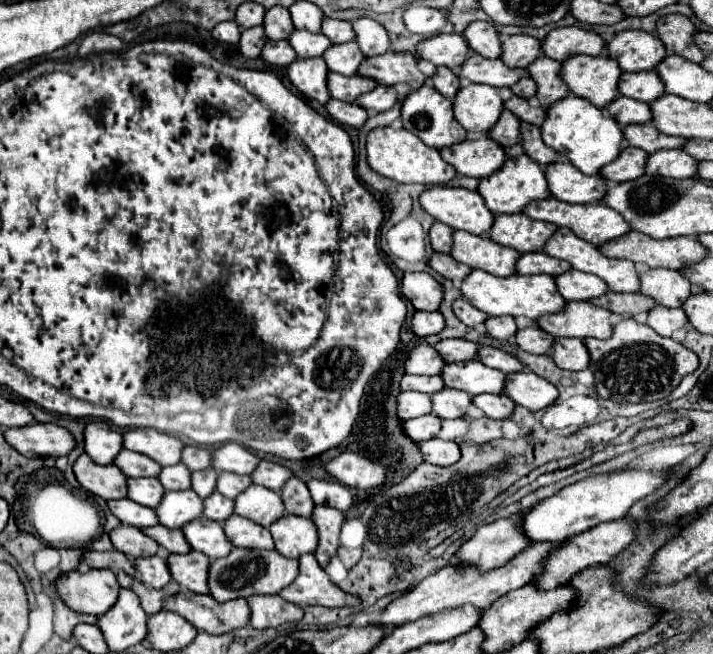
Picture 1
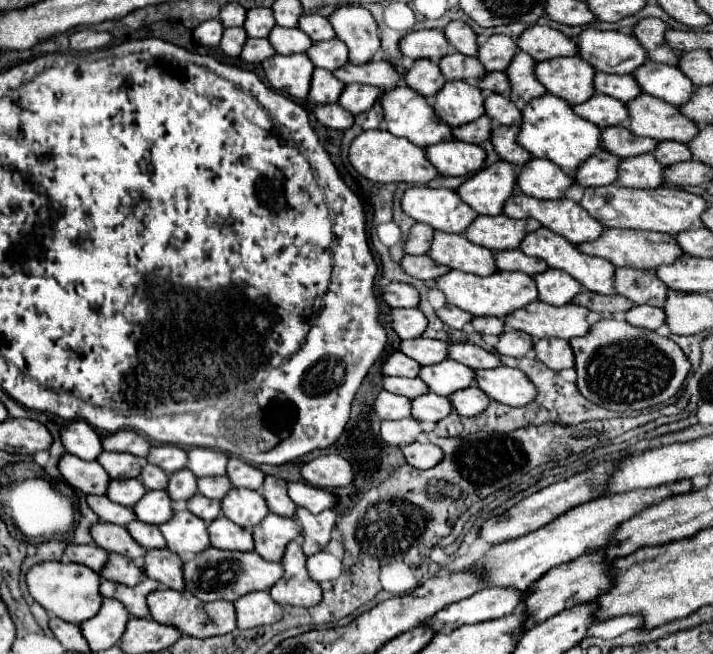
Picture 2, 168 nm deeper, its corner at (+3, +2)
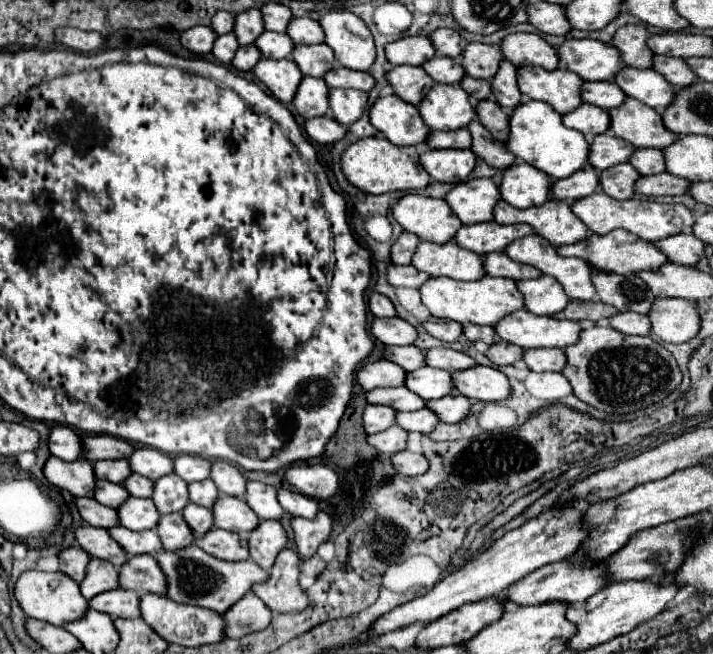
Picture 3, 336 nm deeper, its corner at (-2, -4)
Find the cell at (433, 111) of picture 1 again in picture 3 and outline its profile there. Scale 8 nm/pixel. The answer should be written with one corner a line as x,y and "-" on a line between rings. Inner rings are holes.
395,95
379,97
369,107
369,123
393,145
421,145
429,131
423,119
419,119
417,107
403,103

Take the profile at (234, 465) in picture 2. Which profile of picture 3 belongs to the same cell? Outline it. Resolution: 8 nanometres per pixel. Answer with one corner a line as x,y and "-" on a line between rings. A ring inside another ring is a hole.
213,461
211,475
209,477
217,485
219,493
225,493
225,495
233,495
233,497
241,497
243,499
243,487
245,487
247,479
231,463

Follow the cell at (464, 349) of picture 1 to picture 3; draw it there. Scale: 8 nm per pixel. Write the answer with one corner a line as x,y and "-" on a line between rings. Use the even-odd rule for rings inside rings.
409,345
409,347
385,347
385,359
397,363
405,371
413,371
417,367
423,367
423,351
419,351
415,345

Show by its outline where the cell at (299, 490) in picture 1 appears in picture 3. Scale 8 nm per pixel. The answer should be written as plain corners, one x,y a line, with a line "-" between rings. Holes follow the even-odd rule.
247,481
247,493
245,493
245,503
253,509
259,519
281,519
283,507
279,507
275,499
275,487
257,483
257,481

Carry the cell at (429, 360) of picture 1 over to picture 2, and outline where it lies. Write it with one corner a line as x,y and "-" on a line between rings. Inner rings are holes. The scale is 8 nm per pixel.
396,351
388,357
388,361
382,367
384,375
398,375
398,377
418,377
422,365
418,361
414,361
412,357

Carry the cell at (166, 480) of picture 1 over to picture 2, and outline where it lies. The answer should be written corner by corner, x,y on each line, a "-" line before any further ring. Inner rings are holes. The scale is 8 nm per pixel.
150,463
142,471
142,483
146,485
146,489
166,489
168,481
170,481
170,475
158,465

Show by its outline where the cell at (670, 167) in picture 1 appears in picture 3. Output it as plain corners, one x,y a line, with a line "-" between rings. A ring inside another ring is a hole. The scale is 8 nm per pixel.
621,163
601,171
599,185
601,185
601,191
613,199
631,199
635,193
633,191
635,179
639,179
635,175
635,169
629,163

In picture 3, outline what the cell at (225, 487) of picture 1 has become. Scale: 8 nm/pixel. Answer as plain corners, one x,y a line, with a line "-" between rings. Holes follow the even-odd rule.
203,479
197,483
189,485
189,501
201,507
211,507
211,503
215,503
219,491
215,491
215,483
211,483
211,479

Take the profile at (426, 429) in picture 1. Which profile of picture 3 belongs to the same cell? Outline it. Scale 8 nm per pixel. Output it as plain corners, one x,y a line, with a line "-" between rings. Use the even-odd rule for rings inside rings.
389,427
387,431
369,435
367,443
383,455
393,455
393,453
399,453
405,449
405,439
407,439
407,431
403,431
399,427

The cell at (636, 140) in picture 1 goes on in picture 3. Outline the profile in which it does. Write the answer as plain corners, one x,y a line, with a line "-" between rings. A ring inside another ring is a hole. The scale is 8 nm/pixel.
603,133
603,135
595,135
593,143
589,145
587,159
597,171
603,171
607,167
627,161
627,155
631,155
631,151
635,151
631,143
623,143
623,139
615,139
613,135

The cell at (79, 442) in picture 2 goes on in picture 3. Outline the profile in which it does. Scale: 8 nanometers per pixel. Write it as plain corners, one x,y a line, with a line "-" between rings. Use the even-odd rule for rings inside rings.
55,425
49,429
49,453
63,461
79,459
79,433
71,427

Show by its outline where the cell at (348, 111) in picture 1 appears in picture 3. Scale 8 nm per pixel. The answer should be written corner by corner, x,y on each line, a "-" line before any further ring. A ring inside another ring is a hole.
315,117
315,119
309,119
305,121
305,133
309,139
321,143
321,145
327,145
327,143
335,143
339,139
345,137
347,129
341,127
339,123
335,123
335,119
331,117

